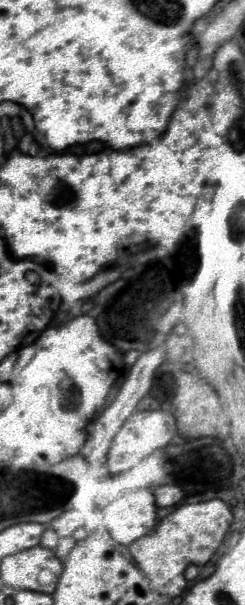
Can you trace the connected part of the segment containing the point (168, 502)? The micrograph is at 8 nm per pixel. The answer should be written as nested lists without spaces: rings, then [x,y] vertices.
[[[158,486],[154,488],[154,498],[156,498],[158,508],[170,508],[178,504],[184,498],[184,494],[178,486]]]

